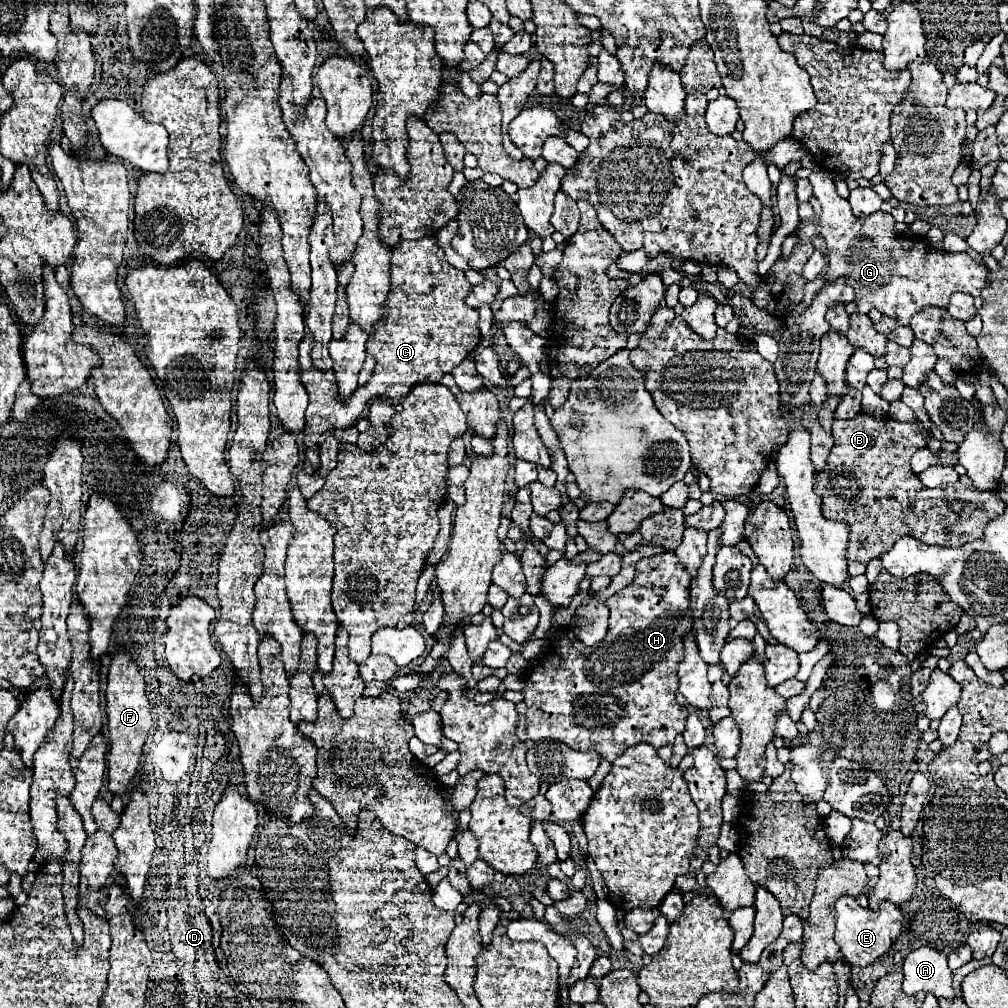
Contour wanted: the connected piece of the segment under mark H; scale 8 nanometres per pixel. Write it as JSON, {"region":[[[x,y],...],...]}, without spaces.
{"region":[[[673,552],[639,560],[635,580],[607,600],[611,610],[609,630],[599,646],[587,648],[579,640],[569,640],[567,634],[547,658],[529,668],[523,690],[529,740],[553,738],[565,742],[573,750],[595,750],[609,762],[639,742],[647,742],[655,748],[671,746],[675,736],[683,732],[685,718],[689,714],[687,708],[679,706],[675,700],[679,686],[675,666],[679,660],[683,660],[683,634],[691,630],[689,584],[691,574],[679,566],[679,560]]]}

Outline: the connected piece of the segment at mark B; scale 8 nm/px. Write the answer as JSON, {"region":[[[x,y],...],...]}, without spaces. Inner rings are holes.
{"region":[[[857,414],[853,420],[835,420],[833,422],[833,436],[835,446],[827,458],[827,464],[821,472],[823,474],[815,482],[815,492],[821,496],[823,504],[823,516],[825,518],[837,518],[851,528],[851,544],[847,548],[847,558],[867,564],[869,560],[883,556],[891,550],[897,538],[913,536],[921,540],[923,544],[935,544],[935,546],[963,546],[971,540],[977,540],[983,536],[983,530],[991,518],[999,518],[1003,514],[1005,506],[1003,500],[992,491],[979,491],[972,486],[965,486],[960,481],[950,483],[950,486],[941,488],[925,488],[921,480],[911,472],[909,460],[911,456],[927,446],[927,440],[921,432],[919,424],[909,422],[897,422],[891,418],[873,418],[867,414]],[[963,501],[963,514],[955,514],[949,506],[951,502]]]}

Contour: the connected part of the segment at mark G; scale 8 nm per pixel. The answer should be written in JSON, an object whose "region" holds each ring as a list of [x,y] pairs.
{"region":[[[813,170],[809,176],[813,184],[813,196],[817,196],[821,204],[821,234],[825,238],[825,248],[827,248],[827,260],[829,260],[829,272],[825,278],[833,282],[835,278],[843,276],[849,286],[855,290],[855,302],[857,310],[861,314],[869,314],[871,308],[877,308],[883,316],[895,318],[899,324],[907,326],[911,316],[919,312],[921,308],[927,306],[939,306],[945,308],[949,302],[949,296],[953,292],[965,292],[971,296],[979,296],[981,290],[987,284],[987,268],[979,262],[975,262],[969,254],[953,254],[953,252],[937,252],[933,250],[927,242],[923,240],[913,240],[909,236],[903,236],[895,232],[895,220],[891,214],[885,212],[875,212],[863,220],[855,218],[851,212],[851,206],[845,198],[837,194],[833,188],[833,176],[823,170]]]}

